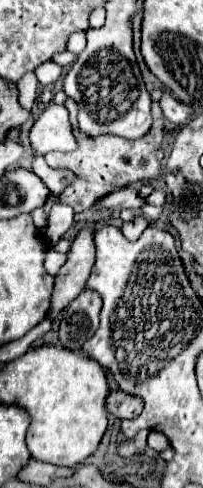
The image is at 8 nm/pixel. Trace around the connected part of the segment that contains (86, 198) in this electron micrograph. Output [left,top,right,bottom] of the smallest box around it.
[45,99,165,211]

